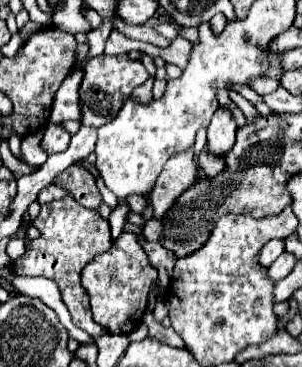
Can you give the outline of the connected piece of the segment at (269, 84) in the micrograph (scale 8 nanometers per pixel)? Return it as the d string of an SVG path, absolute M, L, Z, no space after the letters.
M269 77L256 78L249 83L249 86L259 95L267 95L280 87L278 79Z

